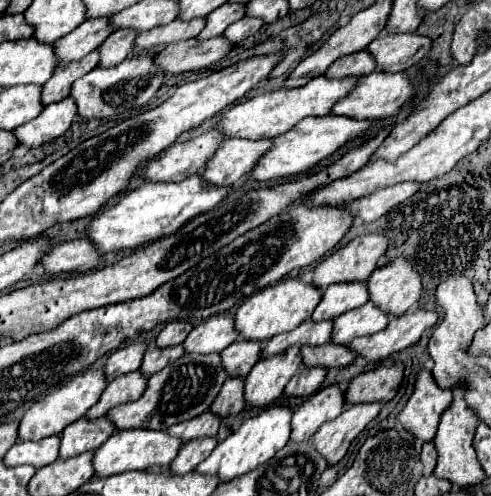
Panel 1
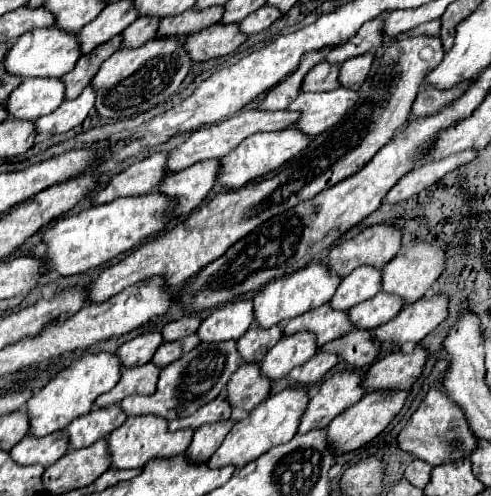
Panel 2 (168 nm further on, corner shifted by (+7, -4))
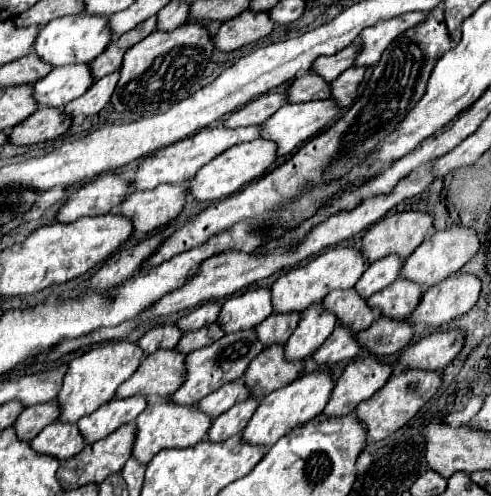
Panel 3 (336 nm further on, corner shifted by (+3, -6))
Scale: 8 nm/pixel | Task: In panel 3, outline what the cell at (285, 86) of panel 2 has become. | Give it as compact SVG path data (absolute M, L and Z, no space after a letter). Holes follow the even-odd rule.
M277 93L261 95L259 99L249 101L247 105L243 105L235 113L231 113L229 119L225 119L223 125L229 127L229 129L249 127L249 125L263 125L265 119L269 119L281 105L285 105L285 95L277 95Z

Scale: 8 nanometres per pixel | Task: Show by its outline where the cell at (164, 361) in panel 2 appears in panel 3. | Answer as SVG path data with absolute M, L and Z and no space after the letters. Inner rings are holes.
M201 327L197 331L185 333L175 349L181 351L181 353L191 353L195 349L201 349L201 347L209 345L209 343L211 343L211 339L209 339L209 333L207 333L207 327Z

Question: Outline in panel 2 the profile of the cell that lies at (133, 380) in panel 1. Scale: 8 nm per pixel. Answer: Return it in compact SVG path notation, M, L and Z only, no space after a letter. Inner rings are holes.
M145 363L135 369L123 369L119 385L113 387L109 393L103 393L101 397L97 397L95 407L103 409L109 405L121 403L125 397L135 393L151 395L157 389L157 377L159 377L159 367L155 367L153 363Z

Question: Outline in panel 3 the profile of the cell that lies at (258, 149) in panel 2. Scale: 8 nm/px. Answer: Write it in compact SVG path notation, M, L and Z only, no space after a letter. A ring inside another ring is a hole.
M253 139L249 143L237 143L225 153L217 155L213 161L203 165L191 179L187 179L187 193L195 201L217 201L239 191L243 185L251 183L255 177L263 175L267 167L275 161L275 143L267 139Z

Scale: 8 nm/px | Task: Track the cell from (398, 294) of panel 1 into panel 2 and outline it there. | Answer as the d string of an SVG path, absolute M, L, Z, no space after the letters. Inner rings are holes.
M413 245L405 247L395 255L383 269L381 277L381 291L387 291L391 295L397 295L403 299L403 305L411 305L417 299L423 299L427 289L435 283L435 279L443 271L443 261L445 261L445 251L437 245Z

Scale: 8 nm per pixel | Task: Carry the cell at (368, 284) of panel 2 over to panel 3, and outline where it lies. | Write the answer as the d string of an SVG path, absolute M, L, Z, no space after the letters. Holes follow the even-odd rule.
M387 255L383 259L371 263L369 269L363 273L363 277L357 281L355 289L359 291L361 297L367 299L369 295L391 285L399 277L403 263L405 263L405 259L399 255Z

